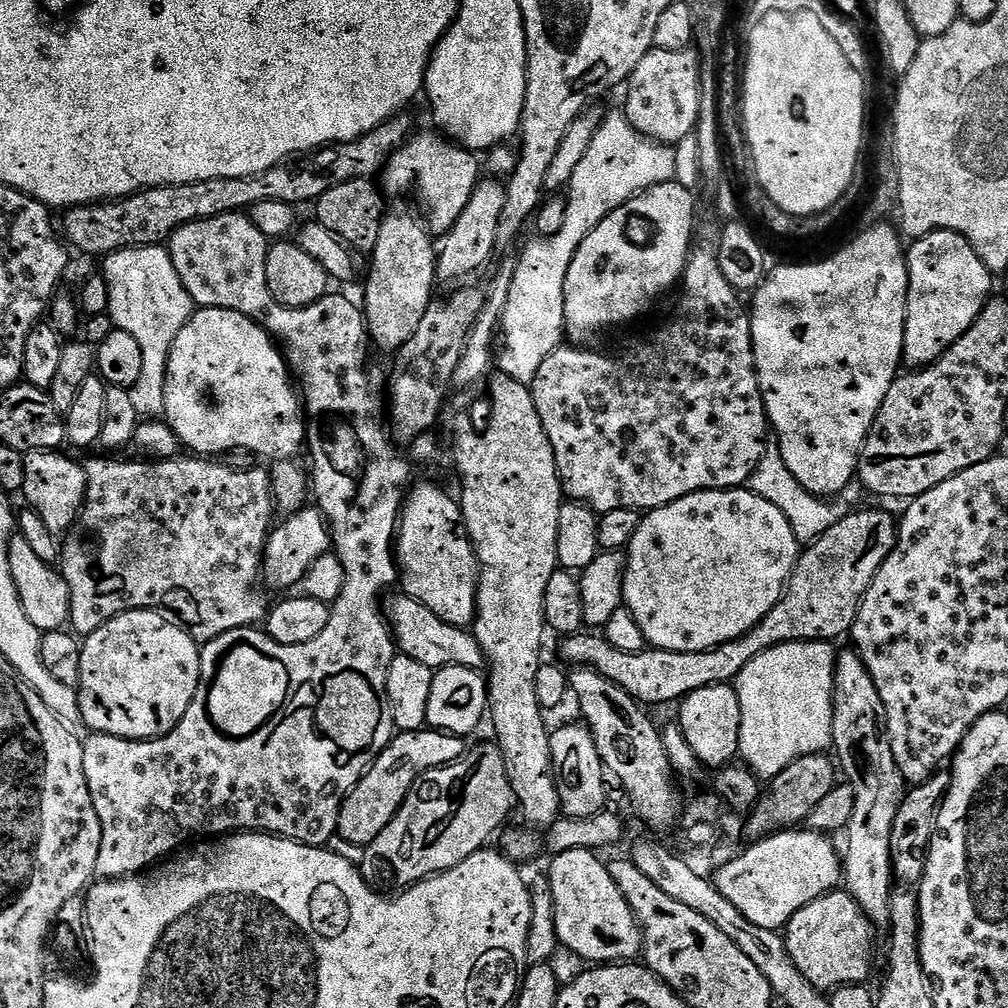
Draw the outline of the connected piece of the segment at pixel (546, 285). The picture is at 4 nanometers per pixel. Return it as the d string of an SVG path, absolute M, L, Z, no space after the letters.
M623 114L617 116L605 115L598 126L598 134L594 134L594 142L590 142L590 150L586 150L578 170L574 170L574 178L566 195L566 223L562 230L551 238L543 241L544 248L528 248L521 254L520 260L515 261L516 269L510 282L510 298L506 302L504 316L500 320L502 329L502 347L498 352L499 371L505 372L514 382L522 382L531 386L538 374L538 366L554 354L554 350L561 347L565 339L564 330L564 287L566 286L566 274L570 270L570 262L574 262L574 254L578 246L590 235L601 222L608 217L618 206L622 206L628 200L633 200L641 192L666 184L676 179L674 170L675 151L669 145L658 144L655 140L648 139L628 121Z

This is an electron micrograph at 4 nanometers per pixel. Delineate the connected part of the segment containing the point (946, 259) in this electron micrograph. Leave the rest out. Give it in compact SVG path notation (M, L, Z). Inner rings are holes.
M931 232L913 239L908 258L908 317L904 323L903 363L919 370L935 362L970 330L993 295L993 273L978 258L972 243L957 232Z

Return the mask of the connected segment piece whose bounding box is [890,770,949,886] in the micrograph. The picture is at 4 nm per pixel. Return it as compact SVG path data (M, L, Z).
M937 771L925 784L909 787L904 793L904 801L898 806L898 818L894 818L894 830L890 834L892 874L897 885L919 885L924 876L928 847L932 845L932 835L936 833L936 813L948 793L948 778L947 771Z

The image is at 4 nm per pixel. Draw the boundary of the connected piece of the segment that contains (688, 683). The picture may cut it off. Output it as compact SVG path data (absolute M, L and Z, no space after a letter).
M868 508L865 512L848 512L841 516L836 524L830 526L815 541L809 543L800 553L800 561L784 587L784 593L779 602L744 636L738 637L725 644L720 644L710 650L698 650L697 652L671 652L661 648L652 648L643 652L627 652L618 650L602 634L593 634L588 630L581 630L575 636L565 636L559 641L559 659L568 666L579 666L582 668L593 668L598 674L610 682L614 682L626 694L630 694L641 705L648 704L672 704L689 696L694 690L702 690L706 686L718 686L719 684L732 684L766 650L770 650L779 644L793 644L794 642L806 642L807 640L823 640L825 642L836 642L839 636L847 637L852 631L856 615L860 609L862 598L866 590L874 582L874 574L886 562L886 558L894 550L896 545L896 533L898 531L898 520L894 515L883 512L880 508Z

